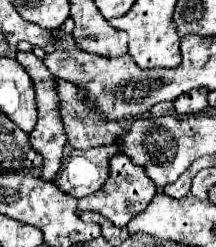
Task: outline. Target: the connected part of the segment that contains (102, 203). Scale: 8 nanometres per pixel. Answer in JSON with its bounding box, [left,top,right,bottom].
[76,153,156,227]

